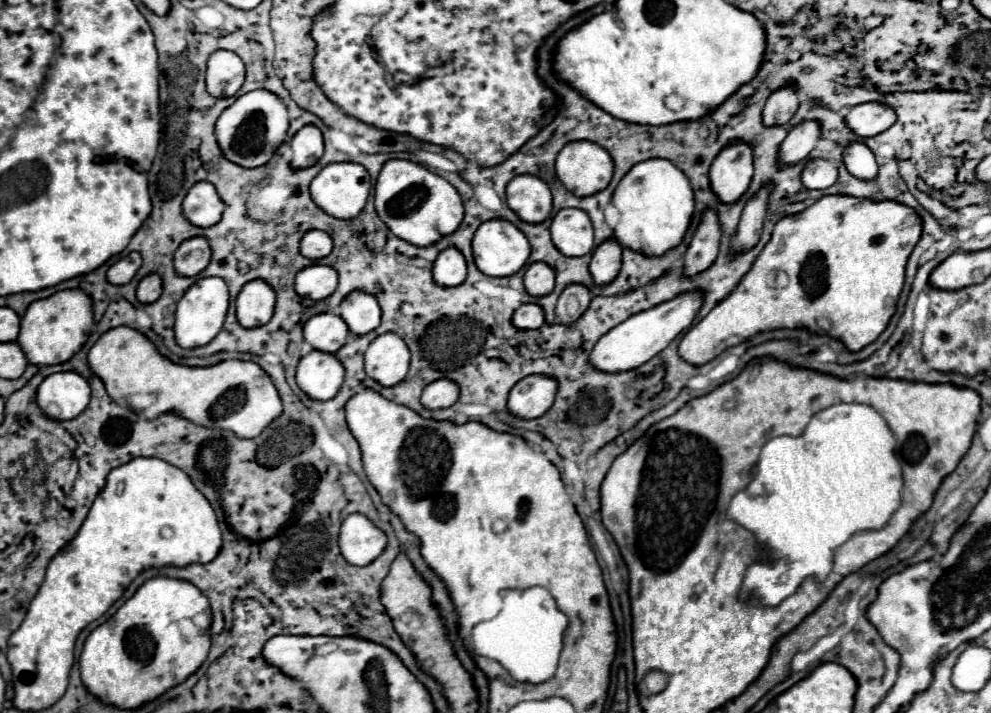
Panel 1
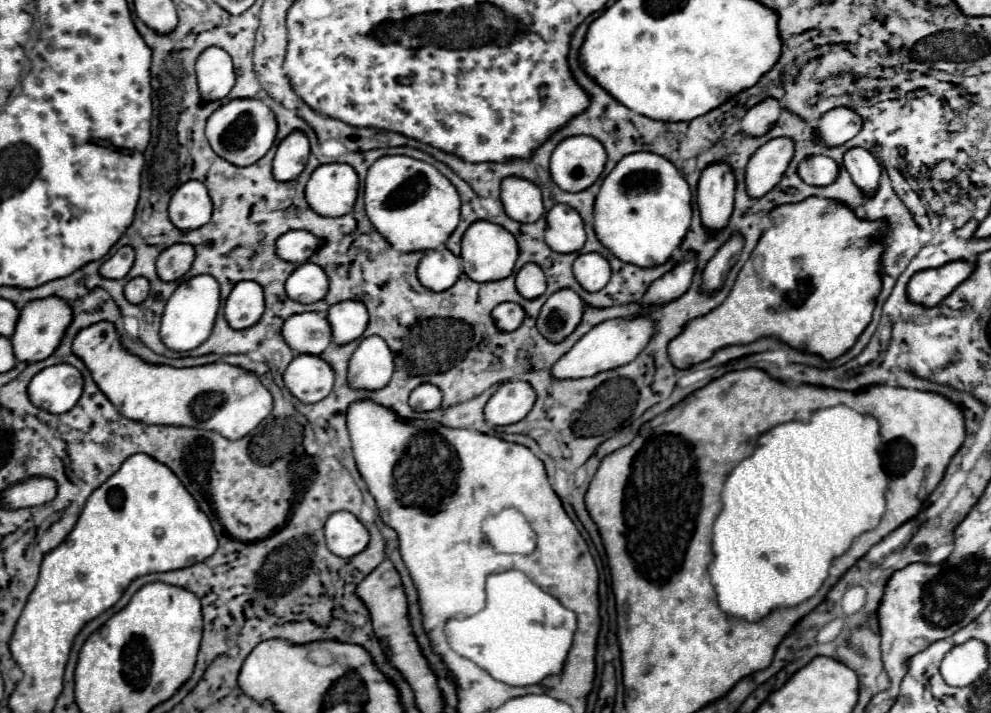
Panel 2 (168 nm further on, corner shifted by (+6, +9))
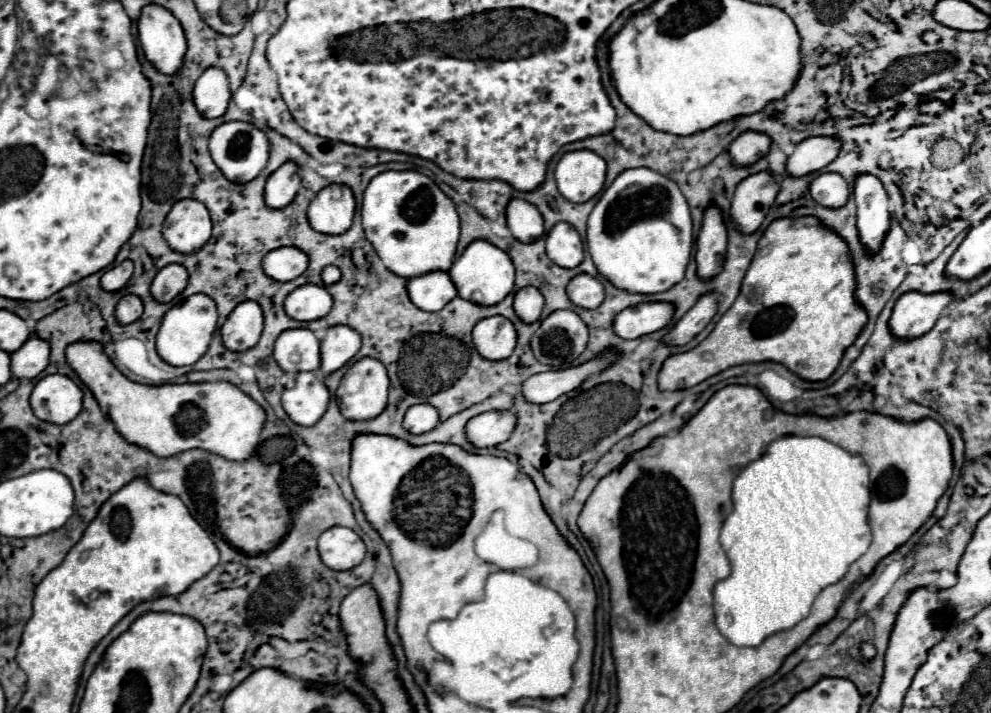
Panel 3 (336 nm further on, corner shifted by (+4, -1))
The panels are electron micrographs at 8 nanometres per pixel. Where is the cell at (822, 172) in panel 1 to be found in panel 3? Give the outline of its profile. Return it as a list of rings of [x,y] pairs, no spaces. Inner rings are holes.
[[[835,172],[819,174],[811,182],[809,190],[811,190],[813,200],[819,206],[825,206],[825,208],[841,208],[841,206],[845,206],[845,202],[849,200],[849,194],[851,194],[847,182]]]

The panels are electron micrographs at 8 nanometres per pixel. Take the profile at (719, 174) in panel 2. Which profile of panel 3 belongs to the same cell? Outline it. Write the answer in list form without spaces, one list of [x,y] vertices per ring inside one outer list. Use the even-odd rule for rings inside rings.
[[[717,206],[705,210],[703,226],[697,236],[697,276],[701,280],[709,280],[719,274],[723,268],[723,258],[727,250],[727,230]]]

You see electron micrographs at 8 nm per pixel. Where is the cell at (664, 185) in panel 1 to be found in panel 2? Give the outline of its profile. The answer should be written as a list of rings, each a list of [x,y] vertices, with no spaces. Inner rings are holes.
[[[635,152],[625,156],[603,180],[595,200],[595,234],[623,262],[649,268],[667,262],[679,248],[691,224],[691,190],[681,172],[663,156],[653,152]]]

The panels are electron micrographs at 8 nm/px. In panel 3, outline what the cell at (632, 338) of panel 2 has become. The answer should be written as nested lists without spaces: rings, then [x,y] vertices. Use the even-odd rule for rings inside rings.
[[[605,354],[603,358],[599,358],[599,362],[585,362],[577,368],[549,370],[543,374],[529,376],[521,384],[521,394],[523,394],[525,402],[529,402],[529,404],[551,402],[551,400],[559,398],[561,394],[567,394],[567,392],[575,390],[577,386],[581,386],[583,378],[589,378],[591,374],[595,374],[595,370],[603,370],[603,366],[607,366],[607,362],[611,362],[611,354]]]

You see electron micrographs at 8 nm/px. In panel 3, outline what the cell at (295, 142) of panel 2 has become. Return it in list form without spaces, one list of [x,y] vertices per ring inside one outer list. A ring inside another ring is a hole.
[[[285,162],[281,168],[277,168],[265,184],[265,204],[267,208],[281,210],[289,206],[301,188],[299,182],[299,168],[293,162]]]

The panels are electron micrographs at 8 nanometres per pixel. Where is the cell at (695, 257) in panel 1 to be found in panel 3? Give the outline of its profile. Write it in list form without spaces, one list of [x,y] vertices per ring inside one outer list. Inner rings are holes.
[[[645,302],[621,310],[613,320],[613,332],[619,338],[635,340],[665,328],[671,320],[671,306],[661,302]]]

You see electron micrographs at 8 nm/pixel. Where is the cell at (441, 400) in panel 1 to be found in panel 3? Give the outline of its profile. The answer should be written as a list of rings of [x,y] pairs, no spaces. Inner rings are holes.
[[[415,404],[407,410],[405,420],[403,420],[403,428],[409,434],[425,434],[429,430],[433,430],[439,422],[437,410],[433,406],[427,404]]]

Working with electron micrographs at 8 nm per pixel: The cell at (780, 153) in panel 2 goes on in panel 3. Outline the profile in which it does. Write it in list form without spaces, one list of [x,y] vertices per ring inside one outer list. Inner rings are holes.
[[[753,174],[739,182],[731,200],[731,222],[741,234],[753,234],[771,208],[779,182],[773,174]]]

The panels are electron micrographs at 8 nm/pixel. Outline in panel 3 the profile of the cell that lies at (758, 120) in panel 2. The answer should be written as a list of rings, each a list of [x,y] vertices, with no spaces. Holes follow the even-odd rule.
[[[743,132],[735,142],[729,146],[729,156],[735,166],[751,166],[759,158],[767,154],[771,140],[761,132]]]

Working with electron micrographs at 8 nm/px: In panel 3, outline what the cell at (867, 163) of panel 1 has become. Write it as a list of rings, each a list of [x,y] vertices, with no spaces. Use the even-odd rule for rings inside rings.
[[[861,174],[855,180],[853,196],[857,202],[859,240],[869,254],[875,254],[881,250],[885,234],[891,228],[887,192],[883,190],[883,184],[875,176]]]

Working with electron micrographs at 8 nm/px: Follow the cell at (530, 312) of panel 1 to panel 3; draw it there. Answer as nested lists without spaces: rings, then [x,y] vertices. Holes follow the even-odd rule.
[[[491,316],[491,318],[479,320],[471,336],[479,356],[491,362],[509,358],[517,342],[517,332],[513,324],[503,316]]]

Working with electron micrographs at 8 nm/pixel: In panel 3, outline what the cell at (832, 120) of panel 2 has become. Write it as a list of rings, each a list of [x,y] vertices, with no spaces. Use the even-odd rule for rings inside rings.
[[[823,136],[807,138],[799,142],[795,146],[795,152],[787,158],[785,172],[789,176],[799,178],[815,170],[821,170],[823,166],[827,166],[837,158],[839,148],[841,148],[841,142],[837,138],[823,138]]]

